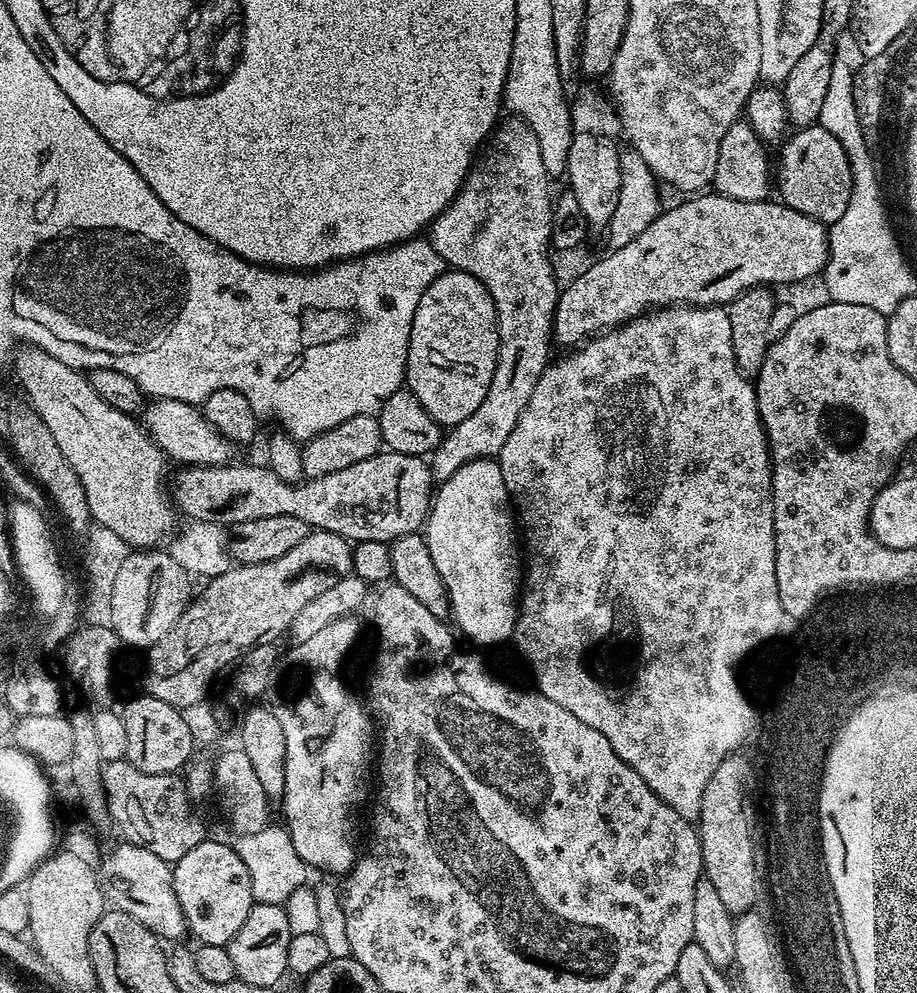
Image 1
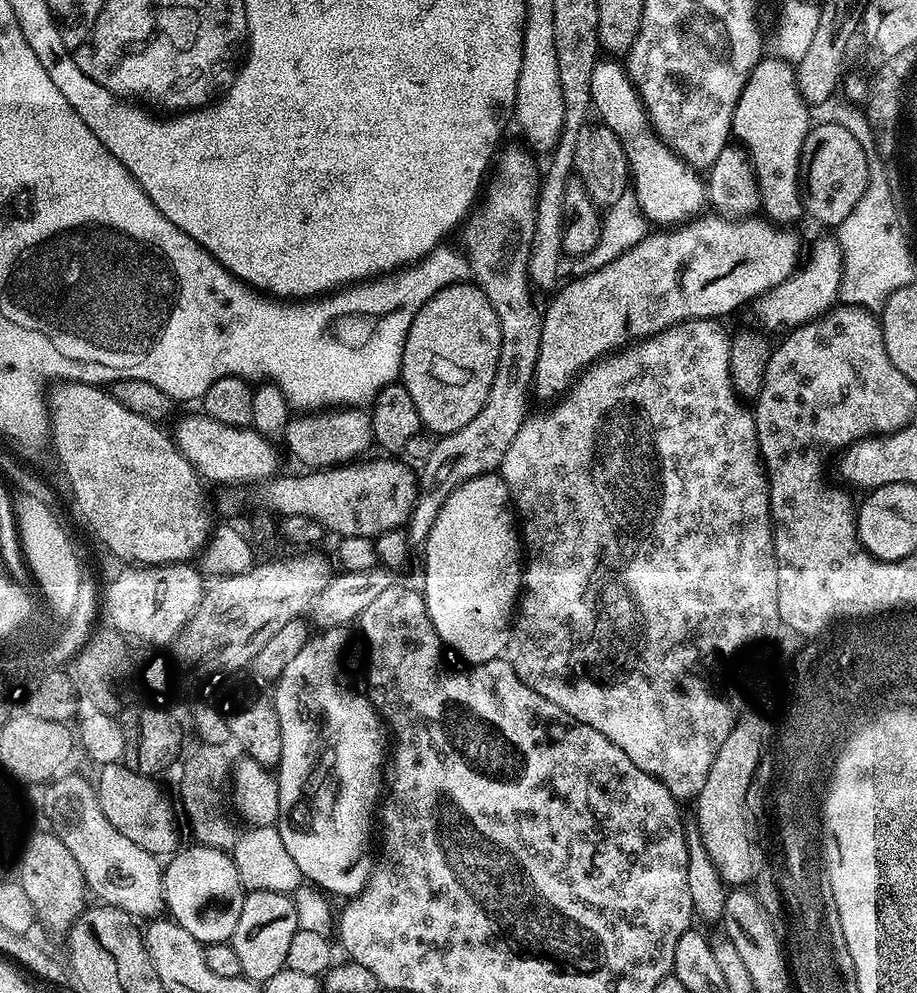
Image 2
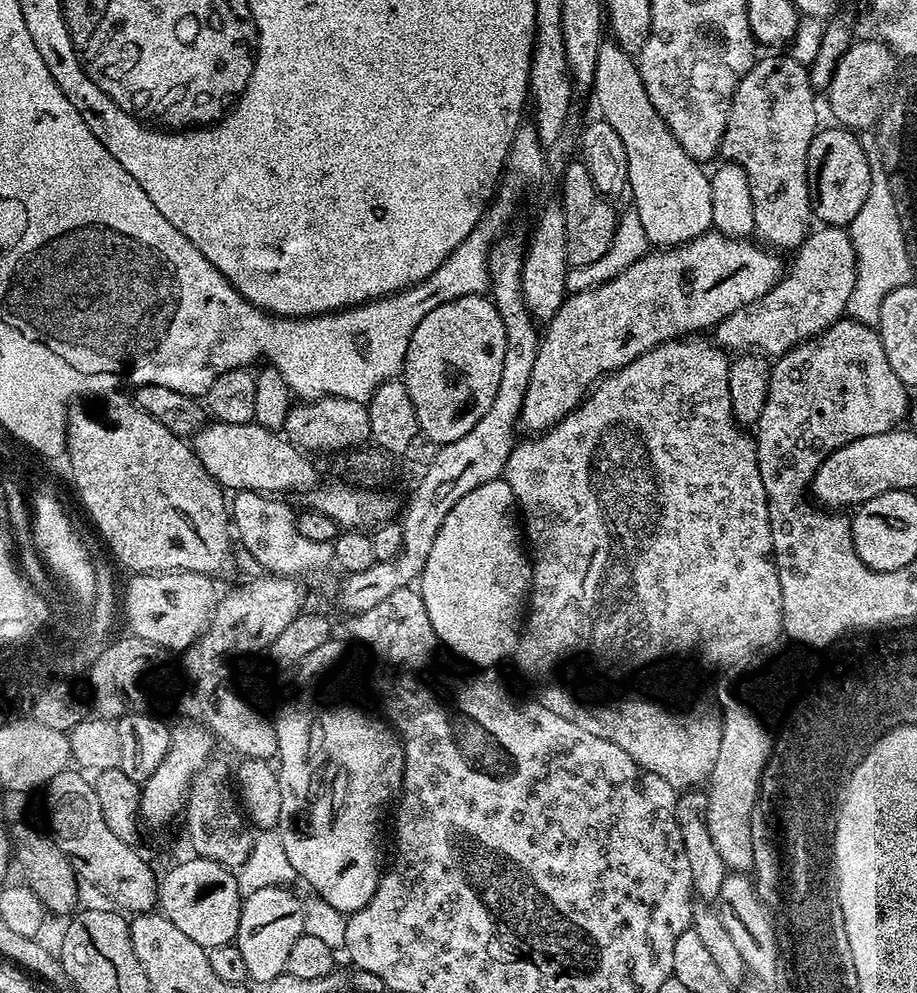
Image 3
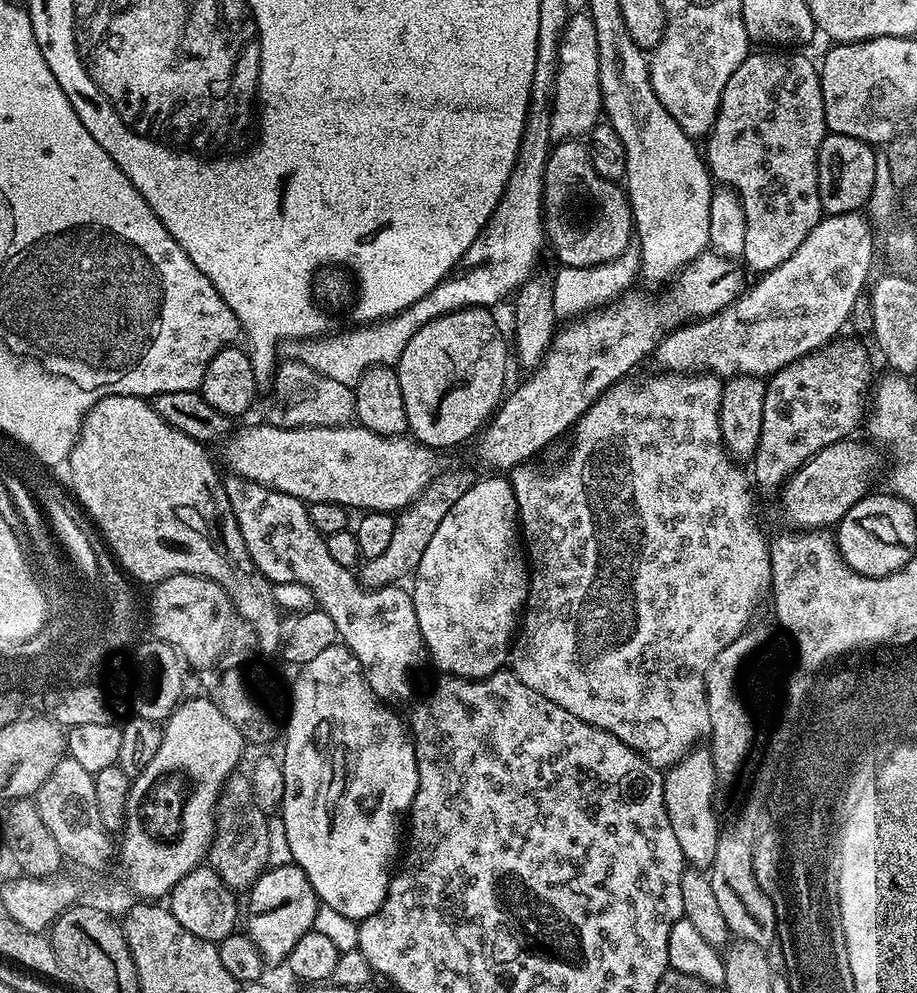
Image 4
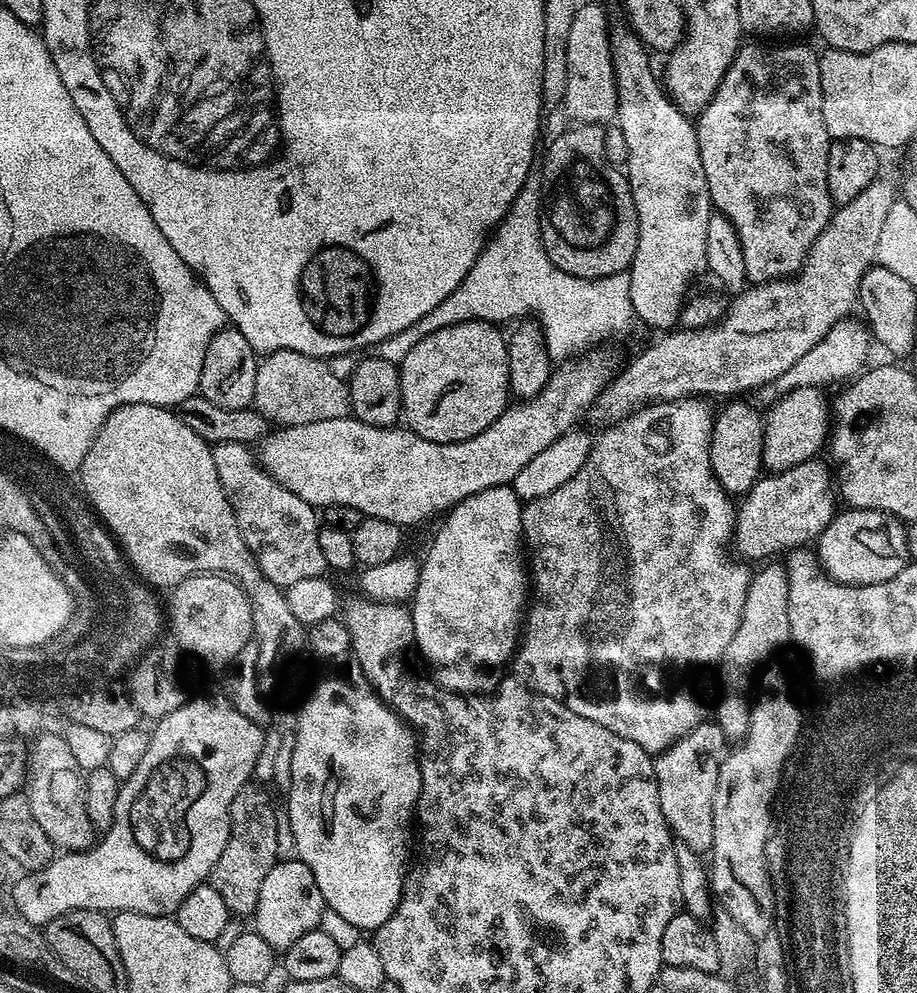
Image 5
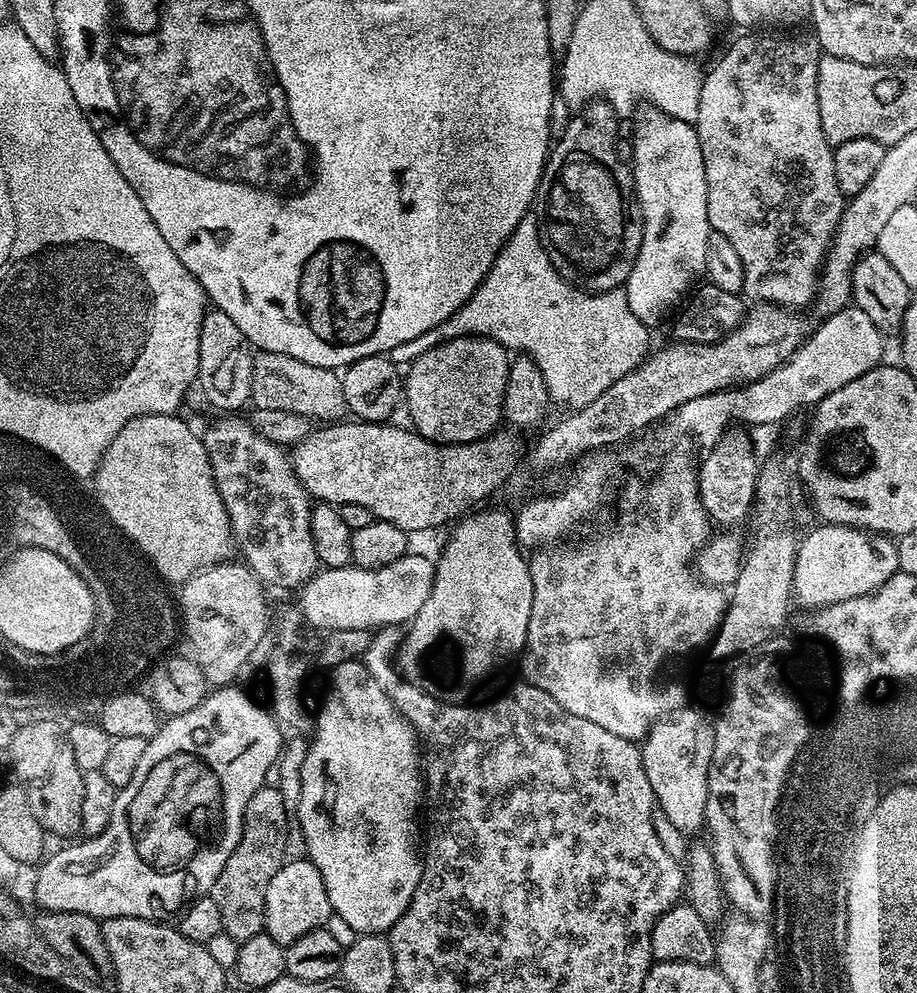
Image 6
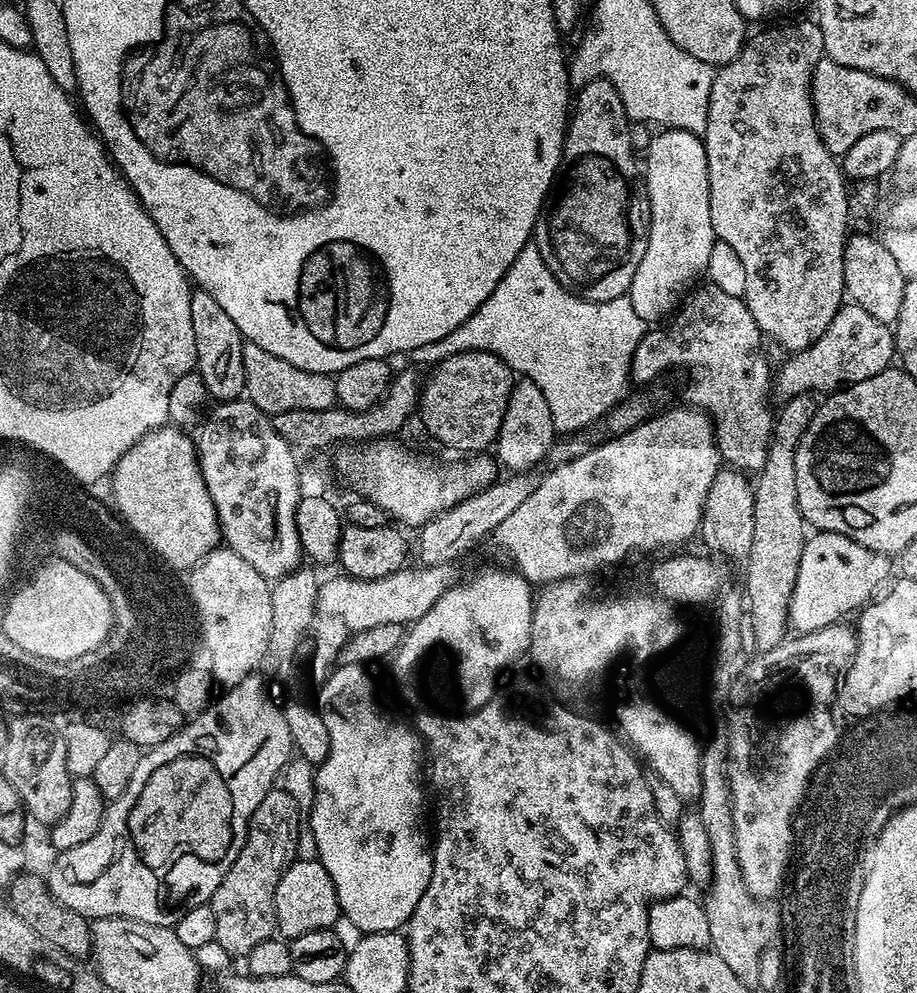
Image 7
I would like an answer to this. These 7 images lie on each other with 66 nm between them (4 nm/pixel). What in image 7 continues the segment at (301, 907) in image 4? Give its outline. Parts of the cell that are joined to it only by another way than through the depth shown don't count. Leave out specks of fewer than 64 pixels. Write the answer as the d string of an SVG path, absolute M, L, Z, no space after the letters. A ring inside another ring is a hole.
M297 858L288 865L278 882L278 890L274 894L274 910L276 911L276 927L281 937L289 941L302 934L310 934L310 930L332 928L340 919L340 903L334 890L334 882L322 866L319 859L303 860Z

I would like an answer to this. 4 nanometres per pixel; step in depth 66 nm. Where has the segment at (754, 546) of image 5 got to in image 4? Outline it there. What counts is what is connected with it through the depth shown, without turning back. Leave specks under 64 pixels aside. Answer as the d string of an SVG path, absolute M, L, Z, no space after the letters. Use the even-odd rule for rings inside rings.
M845 438L818 450L818 454L811 456L796 473L779 489L780 508L789 520L791 527L796 530L820 530L825 526L839 525L840 519L847 514L853 506L869 495L868 483L880 464L880 456L871 448L873 445L859 444L856 438Z

